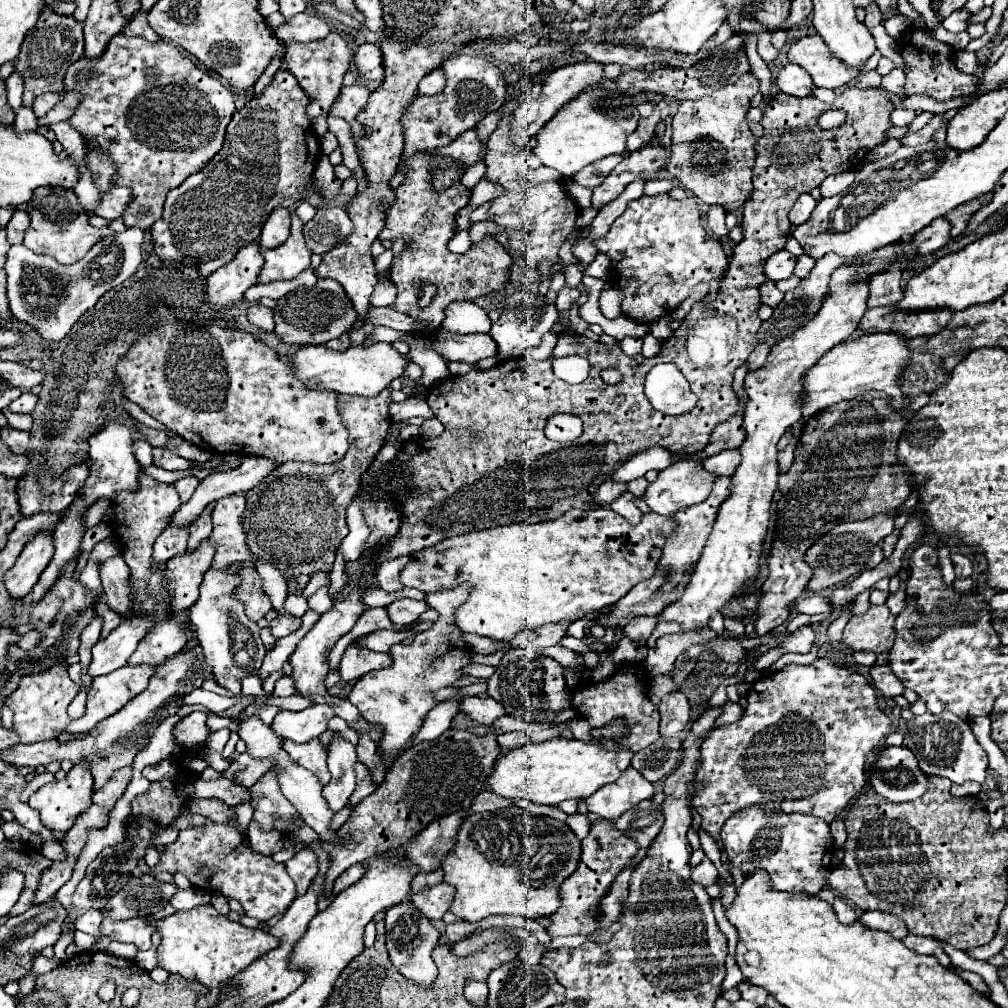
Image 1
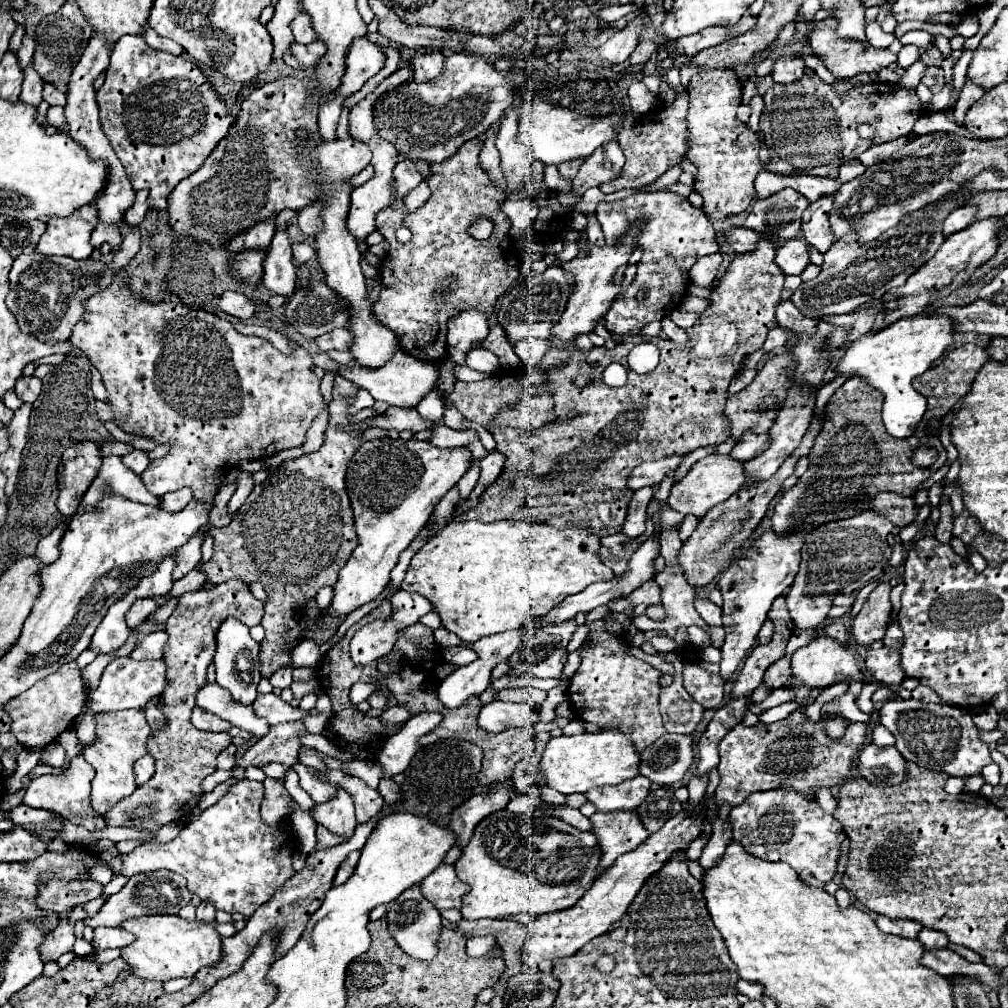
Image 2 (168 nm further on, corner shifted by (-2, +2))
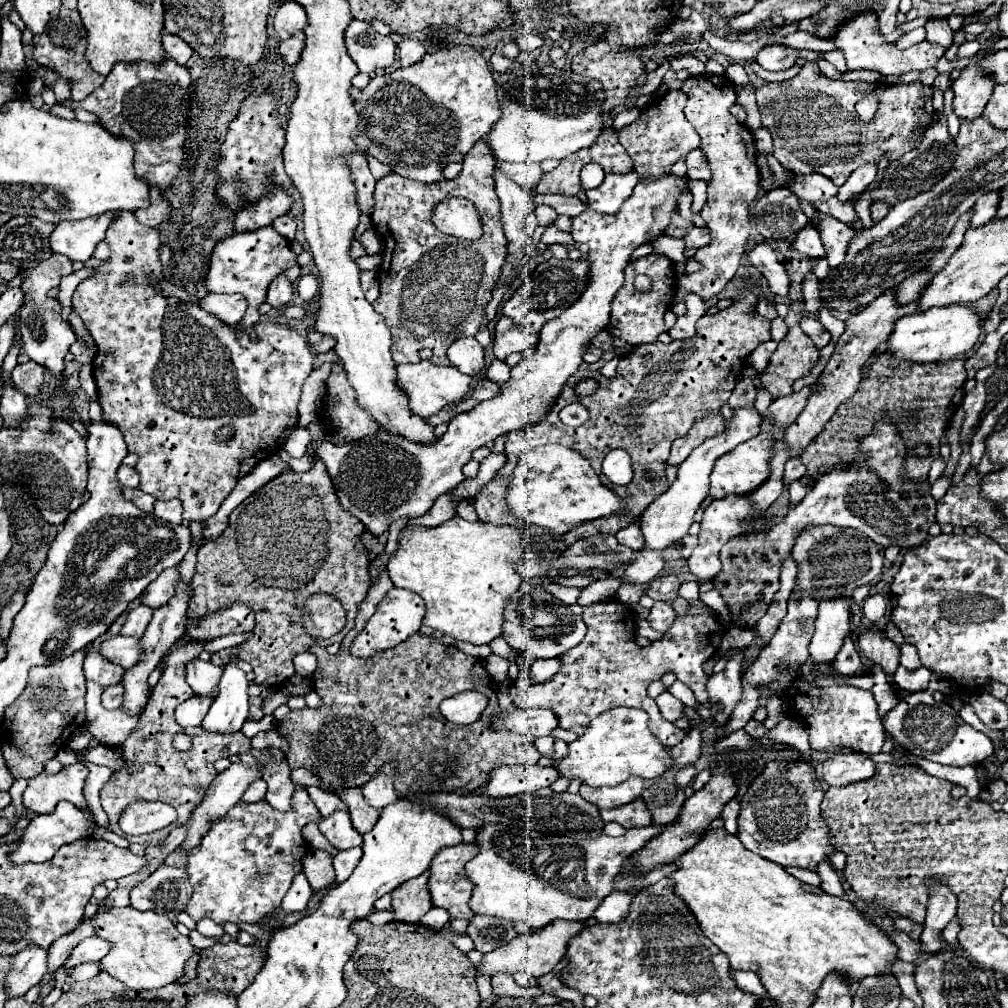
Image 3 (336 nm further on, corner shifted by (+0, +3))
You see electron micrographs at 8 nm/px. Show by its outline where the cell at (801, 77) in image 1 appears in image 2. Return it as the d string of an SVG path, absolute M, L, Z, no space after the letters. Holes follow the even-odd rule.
M796 55L780 57L772 65L770 75L772 75L772 79L776 83L792 83L792 81L796 81L796 79L800 79L804 75L804 59L796 57Z

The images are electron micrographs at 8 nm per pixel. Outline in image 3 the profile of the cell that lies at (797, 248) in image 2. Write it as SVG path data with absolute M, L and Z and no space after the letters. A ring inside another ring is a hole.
M812 224L804 226L804 228L796 234L796 238L794 238L794 242L792 242L792 250L800 252L800 254L806 254L806 256L810 256L810 258L822 258L822 256L826 256L824 246L822 246L822 242L820 242L820 236L818 236L818 232L816 232L816 228L814 228Z

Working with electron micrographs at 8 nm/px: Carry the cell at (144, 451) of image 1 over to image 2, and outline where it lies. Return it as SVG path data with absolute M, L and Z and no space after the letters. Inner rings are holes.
M136 449L136 451L132 451L130 455L122 457L122 461L124 461L126 467L128 467L130 471L134 471L136 475L140 475L140 473L148 467L148 463L150 463L150 459L146 457L146 453L142 453L140 449Z

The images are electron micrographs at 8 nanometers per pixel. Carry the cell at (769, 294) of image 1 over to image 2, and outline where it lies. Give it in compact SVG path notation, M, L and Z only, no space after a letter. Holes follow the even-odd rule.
M780 301L778 303L778 309L776 309L776 321L780 327L788 327L796 333L808 333L808 335L814 335L816 331L816 321L802 315L792 301Z

